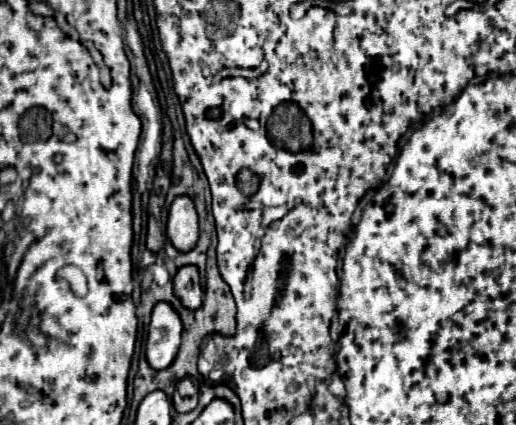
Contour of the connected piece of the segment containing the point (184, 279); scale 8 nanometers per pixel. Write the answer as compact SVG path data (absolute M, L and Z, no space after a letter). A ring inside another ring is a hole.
M183 266L177 270L173 278L173 290L175 296L185 304L185 308L195 310L203 302L203 288L201 288L201 278L195 266Z

